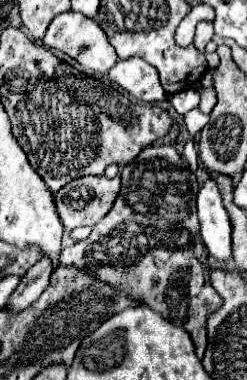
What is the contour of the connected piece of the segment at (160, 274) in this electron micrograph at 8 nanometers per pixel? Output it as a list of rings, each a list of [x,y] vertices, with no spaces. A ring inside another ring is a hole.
[[[150,145],[142,149],[136,161],[128,163],[122,173],[122,191],[116,197],[110,213],[94,225],[92,235],[86,241],[78,241],[72,247],[60,251],[60,263],[76,265],[80,271],[92,273],[96,279],[112,283],[116,287],[124,287],[128,295],[146,303],[162,317],[172,321],[178,327],[184,327],[194,345],[196,355],[202,357],[206,349],[206,317],[222,305],[220,295],[210,285],[210,267],[206,263],[208,249],[200,237],[198,217],[196,217],[196,193],[198,181],[196,175],[184,165],[182,155],[174,145]],[[136,191],[146,191],[146,199],[138,199]]]

